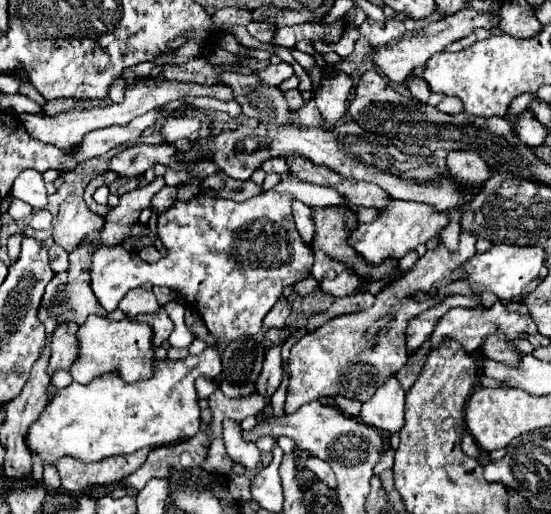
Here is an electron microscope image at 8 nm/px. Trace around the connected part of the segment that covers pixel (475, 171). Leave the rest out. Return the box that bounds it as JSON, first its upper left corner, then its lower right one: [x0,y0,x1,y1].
[446,152,490,184]

